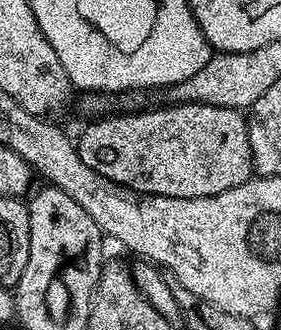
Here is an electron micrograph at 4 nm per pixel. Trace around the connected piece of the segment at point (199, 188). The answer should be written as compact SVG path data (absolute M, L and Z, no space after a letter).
M184 101L181 103L170 103L165 106L167 109L146 109L143 113L139 111L118 111L115 117L111 115L102 115L94 121L79 137L76 137L78 154L92 171L100 171L104 179L112 179L129 189L135 189L141 193L151 193L152 195L164 195L165 197L175 197L176 199L196 199L197 197L215 197L232 187L240 187L245 181L251 180L254 173L254 164L252 163L252 149L248 143L248 127L246 126L246 117L237 109L225 109L215 105L201 105L195 101Z

